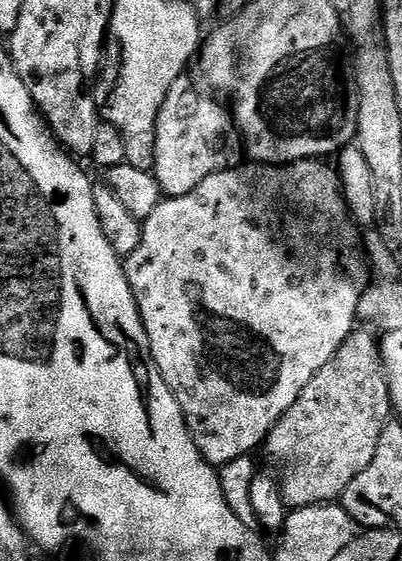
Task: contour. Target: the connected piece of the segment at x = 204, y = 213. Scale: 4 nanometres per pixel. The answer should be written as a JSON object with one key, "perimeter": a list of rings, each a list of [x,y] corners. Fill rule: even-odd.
{"perimeter":[[[303,161],[301,163],[287,163],[285,165],[250,165],[254,167],[238,167],[218,171],[215,175],[204,177],[204,181],[200,181],[200,185],[196,185],[196,189],[192,189],[192,193],[184,193],[175,199],[163,198],[162,204],[152,213],[152,217],[148,217],[142,223],[142,240],[140,245],[136,245],[134,252],[124,259],[124,270],[126,272],[126,280],[130,286],[130,292],[134,298],[134,304],[138,306],[138,316],[142,318],[142,328],[146,334],[146,343],[150,347],[150,355],[154,359],[156,369],[160,373],[160,377],[168,385],[168,389],[176,397],[176,401],[180,405],[183,417],[186,418],[186,427],[194,437],[194,443],[198,446],[198,451],[207,463],[215,468],[221,469],[228,461],[236,461],[236,457],[241,455],[250,455],[254,450],[261,448],[265,444],[266,436],[270,430],[278,423],[278,418],[291,407],[296,401],[296,397],[300,397],[300,393],[304,393],[304,385],[308,385],[308,381],[312,381],[312,377],[316,377],[316,373],[320,373],[320,369],[324,369],[324,365],[328,365],[328,361],[332,361],[332,357],[336,353],[336,349],[340,349],[340,345],[344,345],[346,338],[356,329],[356,320],[358,319],[357,307],[360,305],[361,297],[365,293],[368,286],[366,280],[366,269],[368,270],[367,260],[364,258],[363,252],[357,251],[354,247],[302,247],[302,207],[308,214],[314,215],[314,223],[318,227],[330,227],[334,223],[334,219],[347,218],[348,208],[340,186],[340,176],[333,166],[325,167],[322,161]]]}

